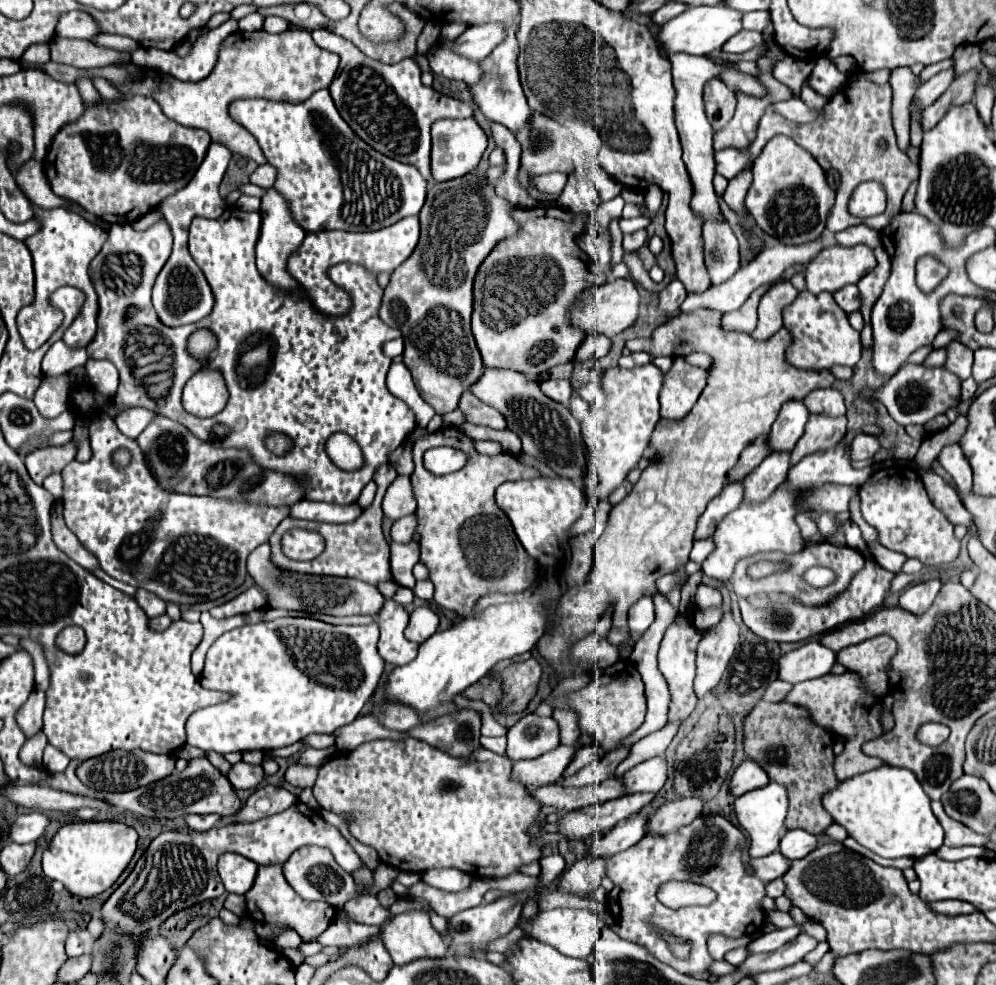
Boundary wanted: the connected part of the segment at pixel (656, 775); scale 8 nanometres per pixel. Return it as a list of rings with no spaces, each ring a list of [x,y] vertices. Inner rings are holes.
[[[651,758],[635,768],[627,770],[623,776],[623,794],[637,794],[637,792],[659,792],[667,780],[667,764],[663,758]]]

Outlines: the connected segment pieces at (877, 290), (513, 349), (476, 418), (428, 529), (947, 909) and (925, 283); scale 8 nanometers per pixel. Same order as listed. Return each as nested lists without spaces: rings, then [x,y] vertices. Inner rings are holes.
[[[877,246],[873,252],[875,252],[875,258],[877,258],[877,266],[867,276],[863,276],[857,284],[859,290],[861,290],[861,300],[863,300],[861,314],[863,314],[867,324],[871,320],[871,308],[873,308],[875,300],[879,298],[879,294],[881,294],[885,282],[887,282],[887,276],[891,274],[891,260],[889,260],[887,252],[883,250],[883,246]]]
[[[535,206],[535,208],[511,208],[511,216],[513,220],[519,224],[519,232],[515,236],[509,236],[509,238],[503,238],[501,242],[495,244],[495,248],[489,252],[489,256],[483,260],[483,264],[479,266],[477,270],[477,276],[475,276],[475,286],[473,286],[473,336],[477,340],[477,348],[483,356],[483,364],[485,366],[491,366],[491,368],[509,368],[509,370],[515,370],[515,372],[521,372],[521,374],[539,374],[543,370],[549,370],[557,364],[565,364],[565,362],[571,362],[573,356],[575,356],[575,350],[579,348],[579,344],[583,342],[585,334],[579,332],[579,328],[573,328],[567,320],[567,308],[573,304],[575,296],[587,288],[587,286],[593,286],[593,280],[595,276],[591,274],[591,270],[587,268],[587,264],[581,260],[583,252],[581,248],[577,246],[577,236],[589,226],[589,214],[579,214],[575,216],[573,212],[567,212],[563,208],[557,208],[557,206]],[[505,310],[511,310],[511,324],[507,322],[507,316],[505,316]]]
[[[469,390],[463,392],[463,396],[459,400],[459,410],[463,412],[465,420],[471,422],[471,424],[479,424],[479,426],[495,428],[495,430],[503,430],[507,426],[507,422],[503,420],[503,414],[501,412],[497,412],[495,408],[483,404]]]
[[[441,428],[421,440],[413,446],[413,460],[415,460],[415,472],[411,474],[411,484],[417,500],[417,516],[419,516],[419,544],[421,544],[421,562],[429,568],[429,580],[435,586],[435,602],[447,610],[457,612],[461,618],[471,616],[471,610],[475,602],[491,592],[523,592],[527,586],[531,586],[539,574],[537,562],[527,554],[521,546],[519,538],[513,532],[513,526],[503,510],[495,504],[495,488],[507,480],[521,480],[521,478],[535,478],[539,472],[531,466],[525,466],[515,460],[511,454],[499,454],[499,456],[481,456],[473,448],[473,440],[465,436],[459,428]],[[435,446],[451,446],[461,452],[467,452],[467,464],[457,470],[455,474],[435,476],[423,466],[423,454],[429,448]]]
[[[939,900],[939,902],[931,902],[929,908],[937,914],[943,916],[959,916],[959,914],[971,914],[975,908],[967,902],[961,900]]]
[[[925,256],[923,260],[919,260],[917,264],[917,284],[923,292],[931,292],[943,278],[947,276],[947,268],[931,258],[931,256]]]

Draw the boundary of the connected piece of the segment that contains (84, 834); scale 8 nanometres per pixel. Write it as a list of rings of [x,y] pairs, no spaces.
[[[73,822],[65,824],[51,838],[49,848],[43,852],[43,874],[61,882],[71,894],[91,898],[107,890],[127,868],[137,848],[135,828],[123,822]]]

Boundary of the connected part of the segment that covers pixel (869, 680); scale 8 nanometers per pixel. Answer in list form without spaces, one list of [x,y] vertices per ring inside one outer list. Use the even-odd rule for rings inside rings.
[[[883,634],[843,648],[837,652],[837,662],[849,672],[855,672],[869,694],[883,698],[889,690],[887,664],[891,662],[891,656],[895,656],[895,642]]]

